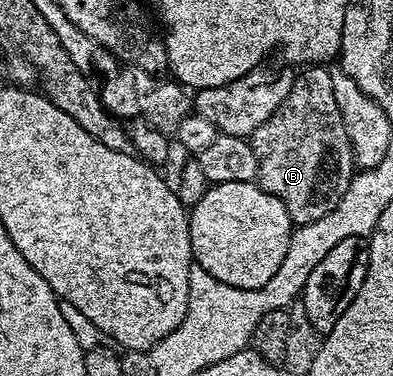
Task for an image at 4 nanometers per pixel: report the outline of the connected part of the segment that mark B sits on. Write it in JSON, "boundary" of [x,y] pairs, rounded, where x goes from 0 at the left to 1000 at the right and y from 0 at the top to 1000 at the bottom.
{"boundary":[[[784,178],[756,191],[738,253],[667,338],[644,348],[636,383],[656,423],[651,481],[728,551],[746,601],[796,593],[837,569],[891,497],[896,383],[870,327],[870,295],[850,274],[850,221],[832,181]]]}

